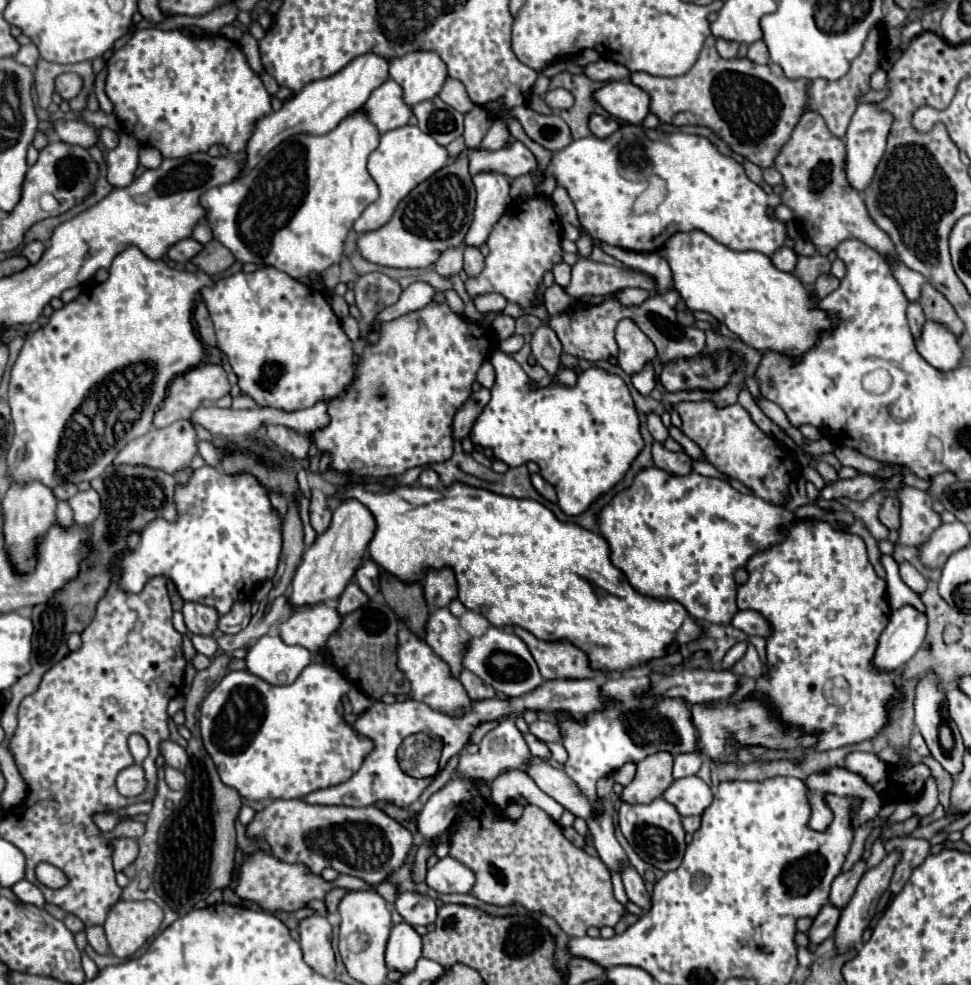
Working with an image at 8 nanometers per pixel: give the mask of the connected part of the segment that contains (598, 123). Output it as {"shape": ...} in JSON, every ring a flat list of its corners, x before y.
{"shape":[[591,114,589,116,589,128,591,128,591,132,597,136,597,138,607,138,607,136,611,136,617,128,619,128,619,124,615,122,615,120,611,120,611,118,603,118,603,116,597,116,597,114]]}

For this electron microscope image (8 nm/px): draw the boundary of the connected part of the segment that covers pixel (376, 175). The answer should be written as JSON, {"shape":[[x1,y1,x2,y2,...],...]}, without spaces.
{"shape":[[403,126,403,128,383,134,379,148,371,154,369,164,367,164,371,178,379,186,379,198,373,204,369,204,359,216,359,220,353,224,355,232,365,234,365,232,379,230,381,226,385,226,391,220,397,204,419,182,427,180,431,174,435,174,435,170,441,170,447,162,449,162,449,152,443,146,439,146,429,134,423,134,417,126]]}

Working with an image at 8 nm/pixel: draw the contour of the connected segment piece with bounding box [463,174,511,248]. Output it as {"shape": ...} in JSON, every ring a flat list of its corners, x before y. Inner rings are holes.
{"shape":[[475,174,473,184,477,190,477,204,471,228,463,244,471,248,481,248,487,242,493,226,507,210,511,196,509,196,509,180,503,178,501,174]]}

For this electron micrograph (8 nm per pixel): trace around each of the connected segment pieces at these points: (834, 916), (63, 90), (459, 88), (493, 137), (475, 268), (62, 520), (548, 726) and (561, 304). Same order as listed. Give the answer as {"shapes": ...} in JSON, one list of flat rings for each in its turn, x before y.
{"shapes":[[[825,904,821,908,821,912,815,916,815,922,809,930,809,940,811,940,811,950,815,950,825,938,829,938,835,928,837,928,837,922,839,922,839,916,841,916,841,910,833,904]],[[75,72,61,74,55,80,55,90,61,94,63,100,73,100,75,96,79,96,81,88,83,88,83,78,79,74,75,74]],[[447,78,441,92,439,92,439,98,449,104,451,108,455,108,457,112,467,112,473,108,473,102,467,98,467,92,463,90,463,84,461,82,455,82,453,78]],[[495,118,493,120,493,126,489,128,487,136,483,138,483,142,479,144,479,148,485,148,485,150,499,150,503,148,507,142,509,142,509,128,507,128,507,122,503,118]],[[465,248,465,272,469,278,475,278,483,272,485,268,485,256,481,250,467,250]],[[57,502,57,526,61,528,73,528,73,518,71,518,71,508,67,506,67,502]],[[535,720,529,726,531,734,535,734,543,742,561,742,563,740,563,730,555,722,545,722,545,720]],[[553,284,545,290,543,302,545,302,545,308,547,308,549,314,561,314,563,310,569,310,569,306,575,302,575,298,563,294,563,288]]]}

